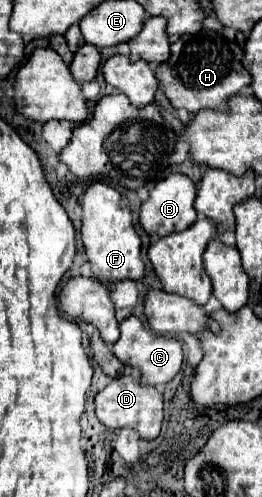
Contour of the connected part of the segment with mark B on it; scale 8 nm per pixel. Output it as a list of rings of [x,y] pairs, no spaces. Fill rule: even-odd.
[[[170,174],[168,178],[154,184],[154,188],[150,190],[150,198],[142,202],[142,208],[140,208],[142,228],[148,234],[158,234],[158,236],[166,236],[166,234],[188,228],[198,218],[196,208],[194,208],[194,198],[196,198],[194,182],[184,174]]]

